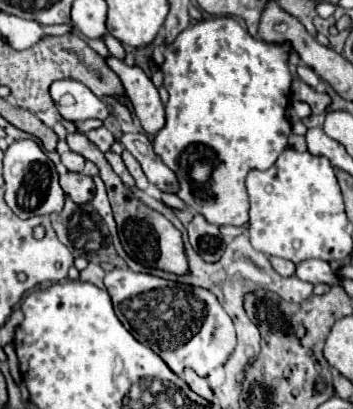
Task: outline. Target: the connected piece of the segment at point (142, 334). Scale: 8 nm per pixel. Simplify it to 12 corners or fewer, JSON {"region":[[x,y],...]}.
{"region":[[129,267],[105,289],[175,375],[225,365],[233,321],[207,289]]}

